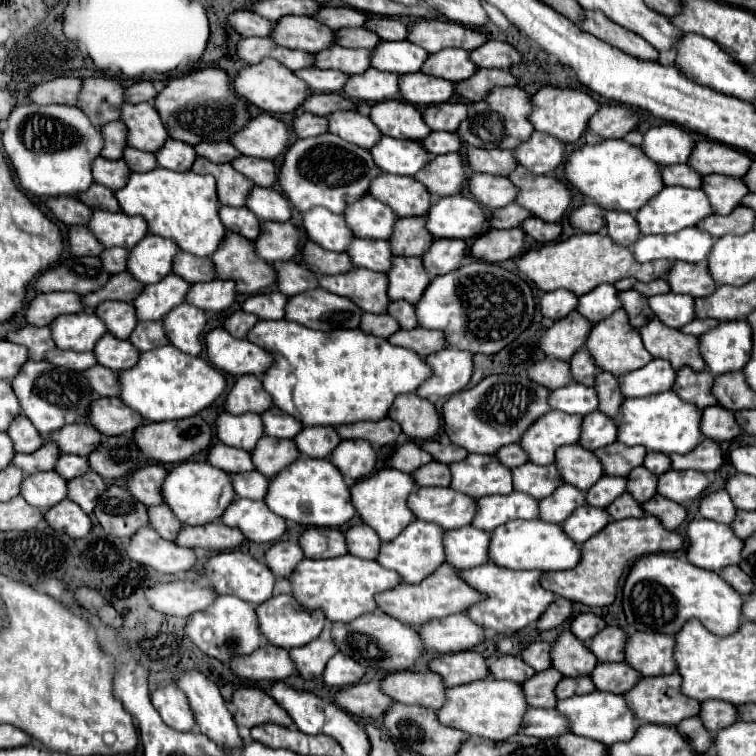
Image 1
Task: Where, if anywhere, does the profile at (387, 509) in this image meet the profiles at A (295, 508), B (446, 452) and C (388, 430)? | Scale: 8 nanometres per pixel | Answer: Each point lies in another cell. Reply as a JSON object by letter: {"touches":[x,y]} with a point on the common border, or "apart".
{"A":{"touches":[351,500]},"B":"apart","C":"apart"}

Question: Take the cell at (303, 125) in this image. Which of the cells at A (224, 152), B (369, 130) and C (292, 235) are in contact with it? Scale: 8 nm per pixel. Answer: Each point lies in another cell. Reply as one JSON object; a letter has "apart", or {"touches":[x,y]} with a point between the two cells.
{"A":"apart","B":{"touches":[327,123]},"C":"apart"}

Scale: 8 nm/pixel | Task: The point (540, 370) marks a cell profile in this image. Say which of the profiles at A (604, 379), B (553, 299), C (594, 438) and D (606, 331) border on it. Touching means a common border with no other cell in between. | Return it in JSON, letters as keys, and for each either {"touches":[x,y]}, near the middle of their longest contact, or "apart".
{"A":"apart","B":"apart","C":"apart","D":"apart"}

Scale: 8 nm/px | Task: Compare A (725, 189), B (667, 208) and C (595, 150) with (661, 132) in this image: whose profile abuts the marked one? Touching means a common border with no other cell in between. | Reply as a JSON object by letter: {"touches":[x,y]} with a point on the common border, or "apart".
{"A":"apart","B":"apart","C":{"touches":[648,156]}}

